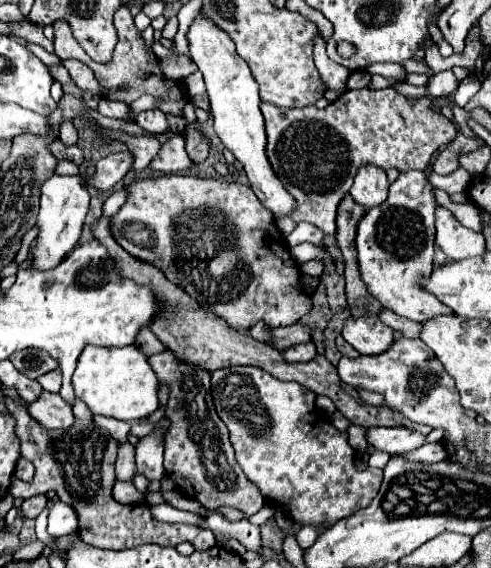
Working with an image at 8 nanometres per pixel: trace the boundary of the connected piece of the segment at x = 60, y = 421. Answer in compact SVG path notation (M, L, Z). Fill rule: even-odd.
M47 393L29 403L29 413L35 417L45 429L69 429L73 425L73 411L67 401L63 401L57 393Z

